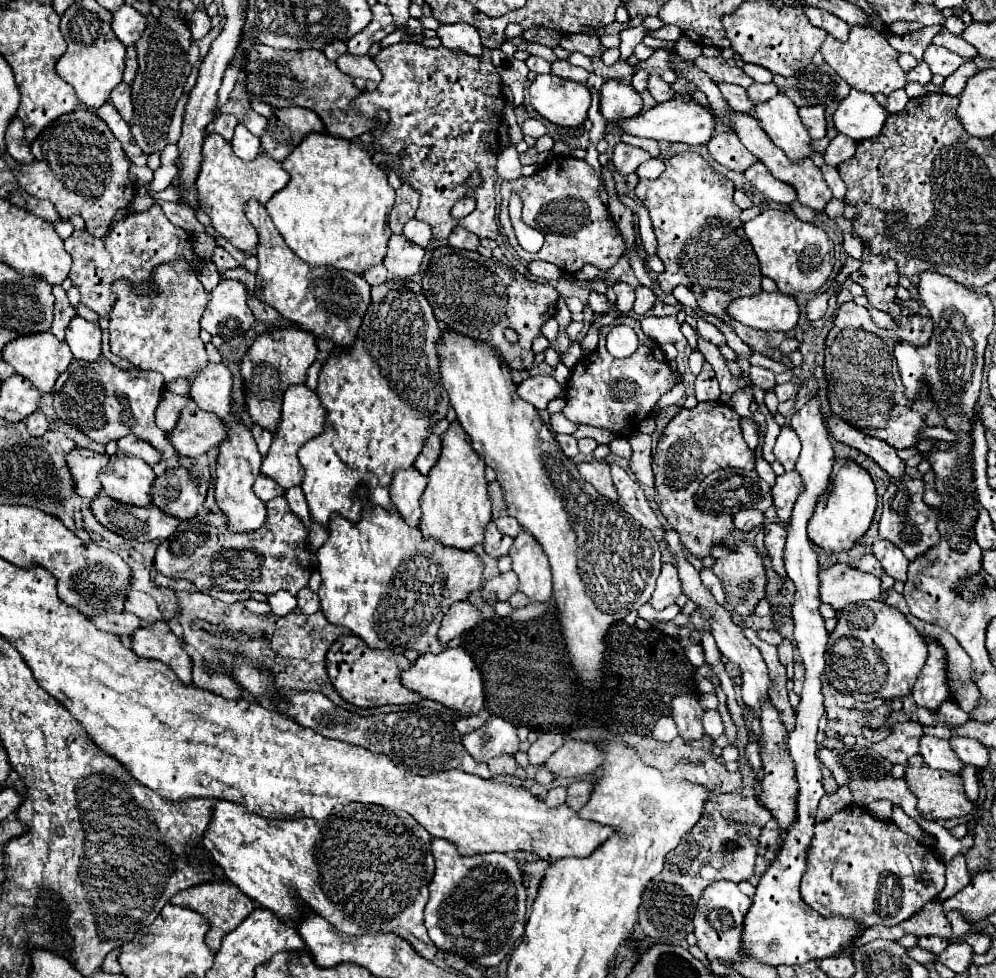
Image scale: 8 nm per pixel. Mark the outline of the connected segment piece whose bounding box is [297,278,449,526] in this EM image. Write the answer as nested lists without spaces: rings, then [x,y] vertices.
[[[389,278],[385,280],[383,284],[379,286],[371,286],[371,304],[363,316],[363,324],[355,336],[355,342],[351,348],[335,348],[323,362],[321,366],[321,372],[319,372],[319,386],[317,386],[317,396],[323,404],[323,408],[327,410],[327,418],[325,418],[325,428],[319,436],[315,436],[313,440],[309,440],[305,446],[301,446],[301,450],[297,452],[297,458],[305,470],[305,478],[301,482],[301,488],[305,492],[305,498],[307,498],[307,504],[309,504],[309,512],[311,516],[321,522],[323,526],[327,526],[329,522],[329,516],[333,512],[345,516],[347,520],[353,520],[357,522],[359,516],[361,516],[361,502],[359,498],[355,496],[355,490],[363,484],[367,486],[369,490],[369,502],[371,504],[377,504],[377,506],[383,506],[383,508],[391,508],[391,498],[389,498],[389,484],[391,484],[391,474],[399,468],[411,468],[419,450],[423,448],[423,442],[427,438],[427,434],[431,432],[431,428],[441,420],[445,418],[445,412],[449,408],[449,396],[441,384],[441,374],[439,374],[439,356],[437,356],[437,350],[435,350],[435,342],[439,342],[441,338],[441,328],[439,328],[439,322],[435,322],[435,314],[431,310],[431,304],[427,302],[425,294],[423,294],[423,288],[421,288],[421,282],[415,282],[411,278],[407,280],[401,280],[401,278]]]

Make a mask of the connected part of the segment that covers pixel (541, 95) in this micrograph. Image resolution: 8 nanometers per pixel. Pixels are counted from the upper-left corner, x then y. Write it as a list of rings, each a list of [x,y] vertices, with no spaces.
[[[539,74],[529,86],[531,106],[555,126],[577,128],[587,118],[591,92],[585,84],[567,82],[551,74]]]

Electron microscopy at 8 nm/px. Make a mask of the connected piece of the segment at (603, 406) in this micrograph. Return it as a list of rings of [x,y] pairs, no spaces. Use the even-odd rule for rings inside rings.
[[[617,316],[611,326],[603,326],[599,330],[599,346],[583,356],[571,372],[565,388],[567,406],[563,414],[575,424],[599,426],[615,434],[635,432],[637,424],[651,416],[657,400],[675,386],[675,378],[667,366],[667,360],[657,360],[655,348],[659,348],[659,344],[647,338],[639,326],[639,320],[631,316]],[[619,324],[629,324],[639,338],[639,348],[629,358],[613,358],[605,348],[607,332]]]

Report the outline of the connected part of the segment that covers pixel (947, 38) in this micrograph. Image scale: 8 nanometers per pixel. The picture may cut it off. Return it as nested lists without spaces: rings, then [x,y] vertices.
[[[947,30],[939,32],[939,34],[933,38],[933,44],[935,44],[935,46],[943,46],[943,48],[947,48],[947,50],[951,50],[951,52],[955,52],[955,54],[967,56],[967,58],[975,58],[975,56],[977,56],[977,48],[975,48],[975,46],[967,44],[961,36],[955,36],[955,34],[947,32]]]

